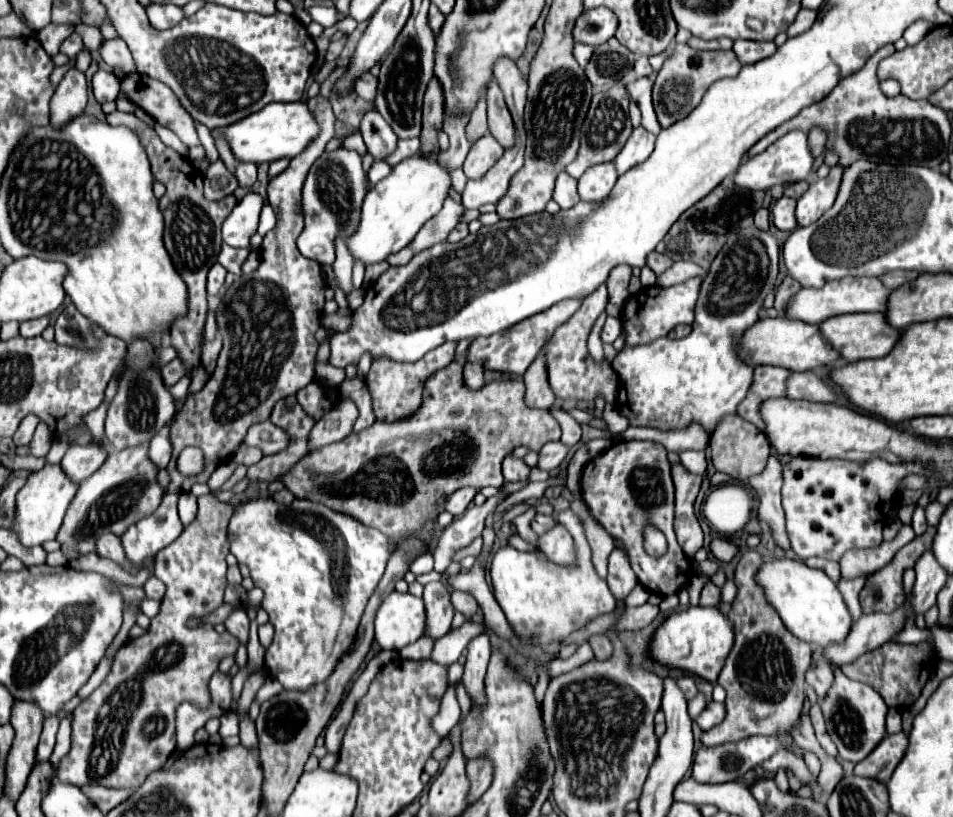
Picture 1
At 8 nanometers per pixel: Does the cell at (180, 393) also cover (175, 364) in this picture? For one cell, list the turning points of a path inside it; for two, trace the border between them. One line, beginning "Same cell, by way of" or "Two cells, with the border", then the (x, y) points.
Two cells, with the border (168, 388), (172, 387), (172, 385), (175, 385), (178, 381), (180, 381), (181, 378), (184, 378), (185, 376)

